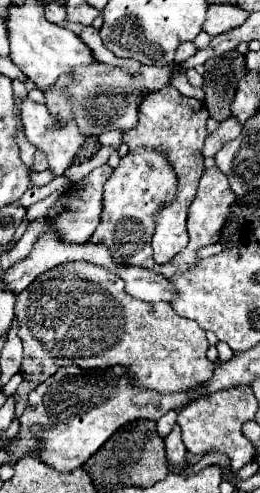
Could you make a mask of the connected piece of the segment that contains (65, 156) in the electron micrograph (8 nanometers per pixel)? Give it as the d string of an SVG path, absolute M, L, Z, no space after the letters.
M29 98L23 100L21 120L23 120L27 140L35 148L45 152L49 160L49 168L55 172L55 176L63 176L71 160L75 158L77 150L83 144L83 136L79 134L77 124L67 124L61 128L47 130L47 126L53 124L53 118L49 118L49 112L47 112L47 106L35 104Z

